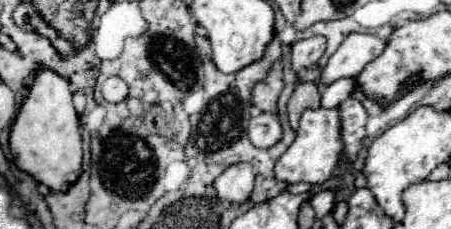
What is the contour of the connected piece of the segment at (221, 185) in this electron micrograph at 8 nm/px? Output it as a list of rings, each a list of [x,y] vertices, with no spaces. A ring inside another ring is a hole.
[[[241,162],[235,166],[229,166],[217,180],[215,190],[221,200],[227,200],[231,204],[243,204],[249,200],[255,184],[255,172],[249,162]]]

